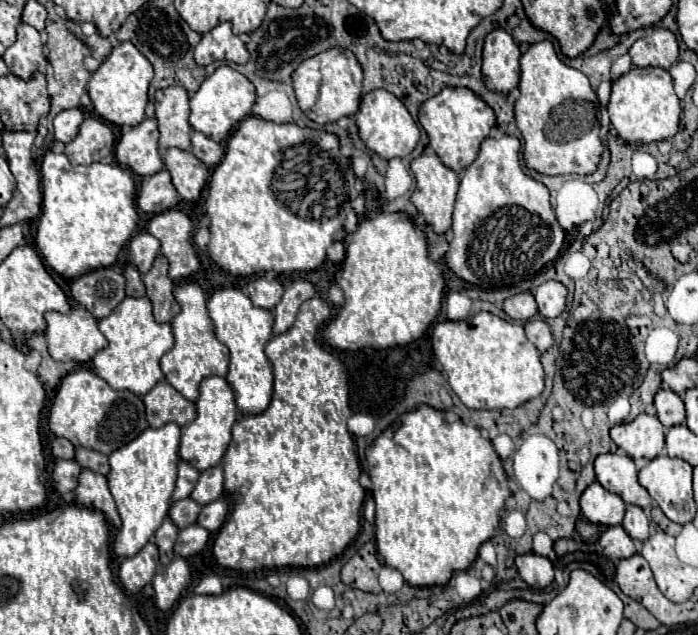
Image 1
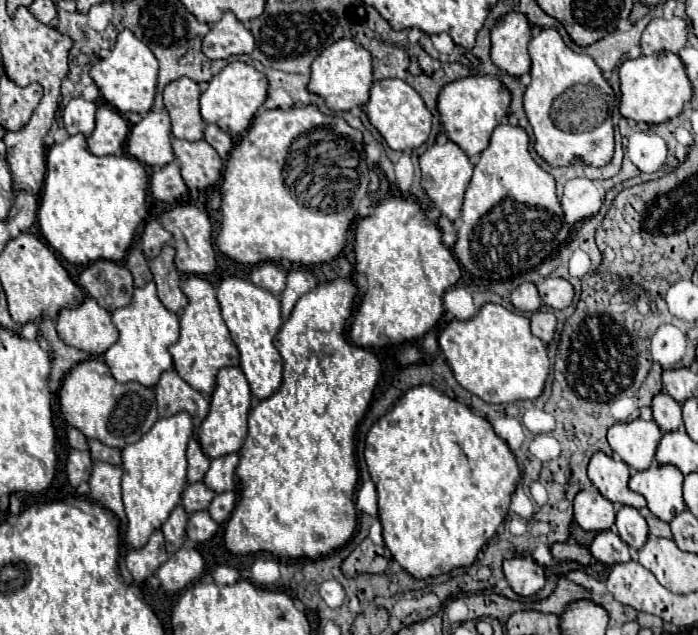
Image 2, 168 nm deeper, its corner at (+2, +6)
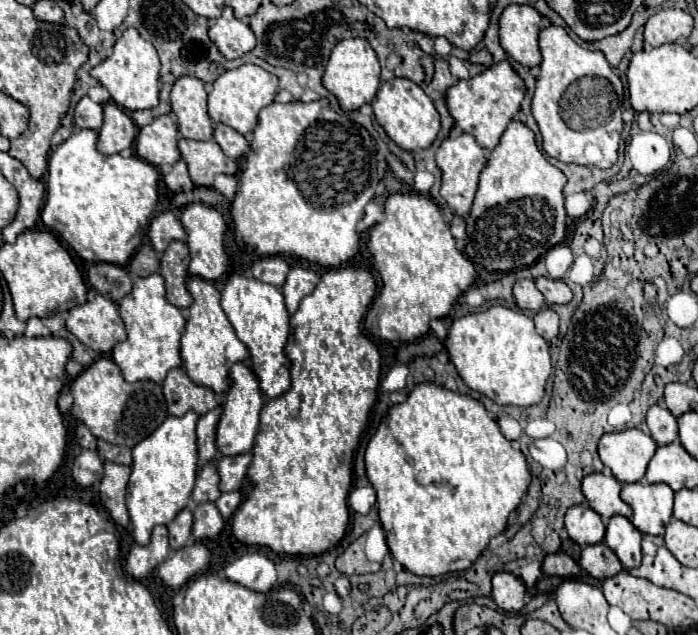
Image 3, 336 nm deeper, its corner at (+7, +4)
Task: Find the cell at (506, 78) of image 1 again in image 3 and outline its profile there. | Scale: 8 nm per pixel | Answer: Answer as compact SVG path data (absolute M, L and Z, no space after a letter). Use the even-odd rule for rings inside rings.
M509 5L499 19L499 39L503 49L515 61L535 67L541 63L539 31L541 15L531 5Z

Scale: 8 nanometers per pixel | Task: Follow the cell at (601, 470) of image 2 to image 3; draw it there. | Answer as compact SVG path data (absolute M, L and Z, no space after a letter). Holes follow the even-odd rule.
M591 473L581 481L581 491L587 499L587 505L595 513L599 513L605 521L615 515L623 515L627 519L631 517L631 507L621 501L619 497L621 483L615 481L615 477L603 473Z

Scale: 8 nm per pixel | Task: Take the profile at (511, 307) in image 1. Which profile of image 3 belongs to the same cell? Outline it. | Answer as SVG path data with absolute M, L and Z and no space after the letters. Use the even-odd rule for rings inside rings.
M519 279L513 285L513 295L515 295L515 301L521 309L541 311L545 307L545 299L543 299L541 291L535 287L533 279Z

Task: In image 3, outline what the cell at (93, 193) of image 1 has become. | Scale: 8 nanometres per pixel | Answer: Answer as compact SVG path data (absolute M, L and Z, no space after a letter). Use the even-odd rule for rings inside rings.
M77 129L51 153L47 171L47 201L41 219L49 229L57 231L63 241L69 243L71 249L85 261L125 265L149 229L149 219L157 205L157 185L161 175L155 165L141 157L125 159L119 153L101 155L97 151L97 137L99 133L93 129Z

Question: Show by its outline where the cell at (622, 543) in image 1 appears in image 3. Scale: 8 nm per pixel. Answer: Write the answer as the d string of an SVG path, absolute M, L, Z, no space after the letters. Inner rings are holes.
M605 543L587 545L581 551L579 565L581 565L581 569L585 569L591 577L595 577L599 581L623 571L623 567L619 565L619 559L615 557L615 553L611 553L611 549L607 549Z

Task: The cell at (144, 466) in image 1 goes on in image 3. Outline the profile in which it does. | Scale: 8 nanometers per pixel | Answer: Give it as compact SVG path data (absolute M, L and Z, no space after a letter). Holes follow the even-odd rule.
M195 411L185 413L183 417L169 415L167 421L133 447L133 473L127 485L127 507L133 525L133 539L139 545L147 545L155 525L167 525L175 515L187 507L195 479L199 473L197 465L197 425L199 415Z

